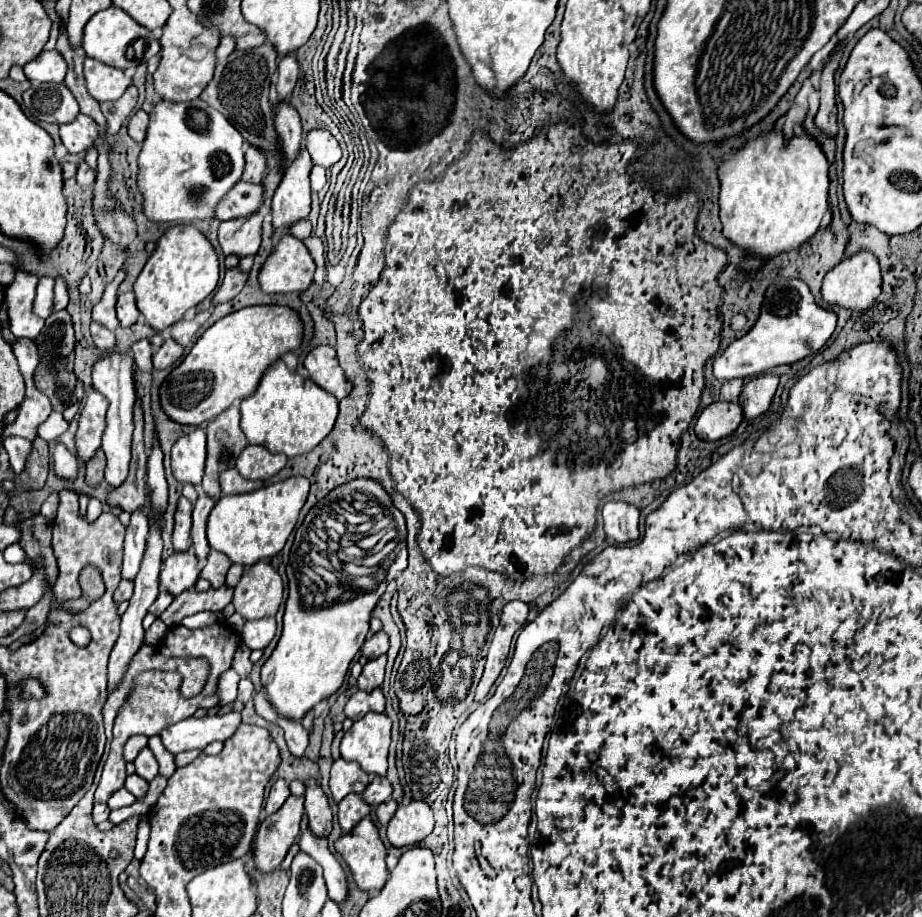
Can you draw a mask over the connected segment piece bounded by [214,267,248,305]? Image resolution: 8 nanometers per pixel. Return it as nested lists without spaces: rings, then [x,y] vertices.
[[[240,267],[226,269],[226,277],[224,277],[224,281],[222,281],[222,285],[220,285],[220,289],[218,289],[216,297],[214,297],[214,305],[234,299],[240,293],[240,289],[244,287],[246,279],[248,279],[248,273],[240,271]]]

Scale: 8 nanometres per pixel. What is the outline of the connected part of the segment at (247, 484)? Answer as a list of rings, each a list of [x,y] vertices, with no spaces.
[[[226,469],[220,475],[220,487],[222,487],[222,495],[234,495],[234,493],[250,493],[254,489],[262,487],[262,481],[250,481],[244,479],[238,469]]]

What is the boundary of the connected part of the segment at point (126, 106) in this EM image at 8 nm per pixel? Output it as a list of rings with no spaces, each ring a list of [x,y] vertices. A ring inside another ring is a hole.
[[[132,85],[118,101],[110,101],[110,103],[102,103],[102,111],[104,117],[108,121],[108,133],[116,135],[136,107],[138,101],[138,89]]]

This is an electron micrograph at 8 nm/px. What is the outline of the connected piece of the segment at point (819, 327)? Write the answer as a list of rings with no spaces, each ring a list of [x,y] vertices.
[[[778,277],[772,285],[768,285],[760,309],[760,317],[754,327],[740,339],[732,341],[726,351],[714,359],[714,375],[720,381],[736,379],[736,377],[754,377],[764,371],[804,359],[806,355],[816,353],[834,333],[836,329],[836,313],[822,309],[808,285],[802,279],[784,279]]]

